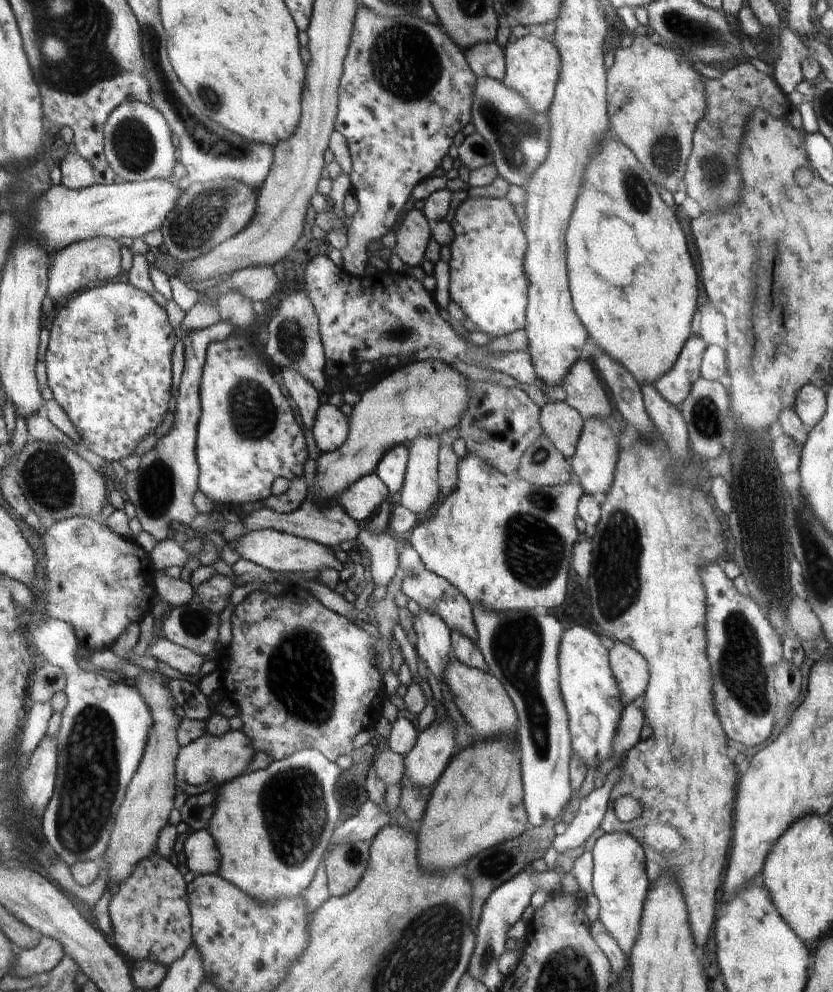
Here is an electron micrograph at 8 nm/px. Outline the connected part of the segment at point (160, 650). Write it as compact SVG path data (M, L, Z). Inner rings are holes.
M168 637L161 638L153 645L149 644L144 655L157 658L172 668L189 675L199 675L208 659L195 650L172 642Z

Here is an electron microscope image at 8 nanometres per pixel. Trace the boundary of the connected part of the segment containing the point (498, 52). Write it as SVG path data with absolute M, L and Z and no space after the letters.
M478 42L465 51L467 61L476 76L490 76L503 80L505 74L505 48L498 42Z

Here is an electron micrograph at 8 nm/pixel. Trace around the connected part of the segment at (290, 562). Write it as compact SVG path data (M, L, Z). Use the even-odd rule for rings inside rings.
M272 529L247 532L240 538L236 549L241 558L251 560L254 564L272 572L316 572L316 570L328 568L341 572L349 563L349 561L342 562L336 558L336 549Z

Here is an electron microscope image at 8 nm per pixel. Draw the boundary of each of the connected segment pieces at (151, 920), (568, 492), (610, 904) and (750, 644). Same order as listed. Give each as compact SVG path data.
M157 851L128 878L110 904L114 938L118 949L129 960L153 960L170 966L186 956L194 942L190 884L170 858Z
M467 454L464 460L460 462L460 483L456 493L450 494L448 498L441 501L441 505L436 510L432 518L428 518L426 522L418 524L410 534L409 542L414 550L419 554L424 566L429 571L440 575L442 578L448 579L458 590L460 594L464 594L471 606L482 606L482 608L492 608L494 611L508 610L532 610L540 607L542 609L556 608L564 602L566 598L566 586L568 586L568 572L570 572L570 558L572 558L572 546L576 542L576 538L580 536L574 522L579 513L578 502L583 498L584 490L582 486L573 480L570 484L559 484L556 486L538 486L522 478L515 476L507 476L502 474L495 467L490 466L488 462L484 462L482 458Z
M628 832L605 833L596 840L593 852L593 894L598 898L598 920L606 932L616 940L626 956L632 952L640 934L642 910L648 894L646 851Z
M706 564L700 570L706 592L706 640L708 662L716 692L716 714L728 738L744 746L760 746L772 734L774 710L778 701L774 692L774 668L779 668L782 642L760 606L736 592L720 564Z

